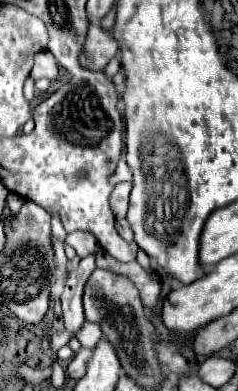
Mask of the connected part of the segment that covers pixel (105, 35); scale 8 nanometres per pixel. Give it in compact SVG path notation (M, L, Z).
M92 23L88 29L88 35L86 35L86 47L80 55L80 63L92 71L104 69L106 63L118 53L118 49L120 49L120 45L114 39L112 31L104 29L98 23Z

